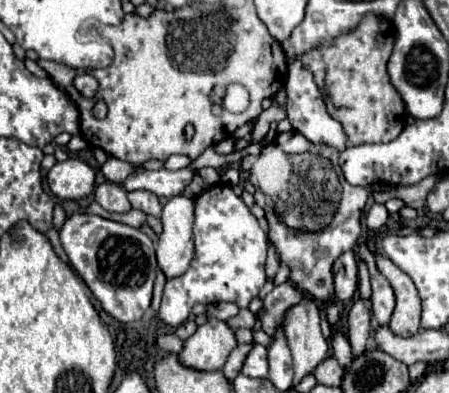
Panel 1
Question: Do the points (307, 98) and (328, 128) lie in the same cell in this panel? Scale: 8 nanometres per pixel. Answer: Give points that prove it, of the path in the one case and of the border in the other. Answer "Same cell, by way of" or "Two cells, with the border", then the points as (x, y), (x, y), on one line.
Same cell, by way of (311, 116)

